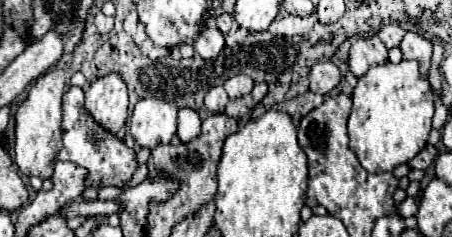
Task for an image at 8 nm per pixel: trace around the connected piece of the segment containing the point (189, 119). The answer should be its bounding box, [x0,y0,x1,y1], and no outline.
[177,108,201,142]

